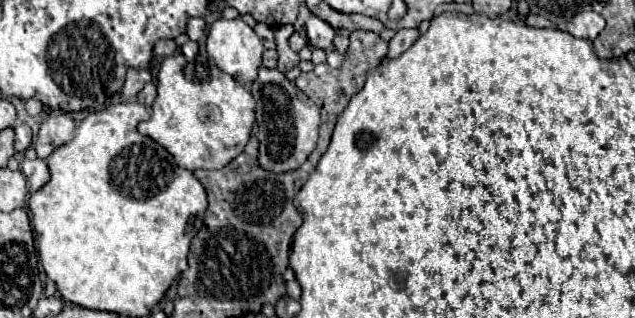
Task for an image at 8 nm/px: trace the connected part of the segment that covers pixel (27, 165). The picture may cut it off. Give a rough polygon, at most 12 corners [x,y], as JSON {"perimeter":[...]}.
{"perimeter":[[39,158],[21,162],[29,190],[37,192],[49,180],[47,164]]}

